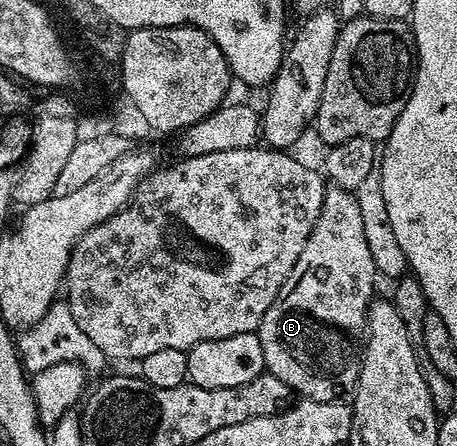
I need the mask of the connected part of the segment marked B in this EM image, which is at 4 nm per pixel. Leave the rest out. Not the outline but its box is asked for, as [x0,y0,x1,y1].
[258,187,378,401]

